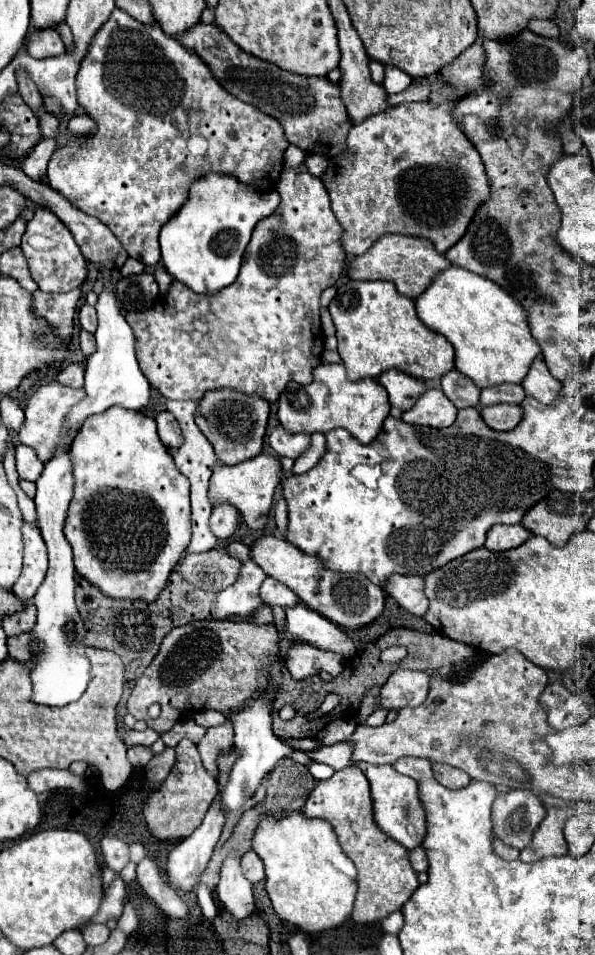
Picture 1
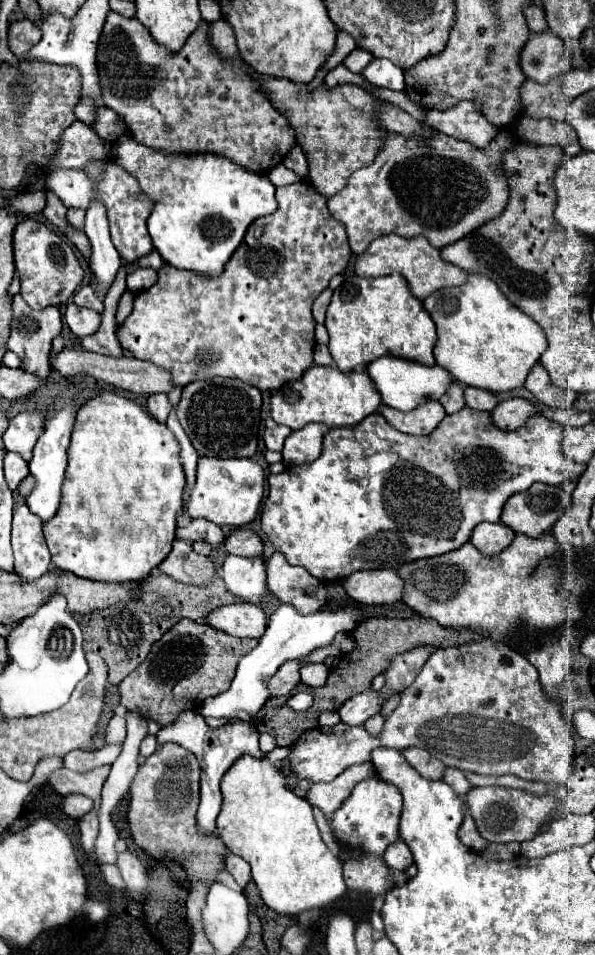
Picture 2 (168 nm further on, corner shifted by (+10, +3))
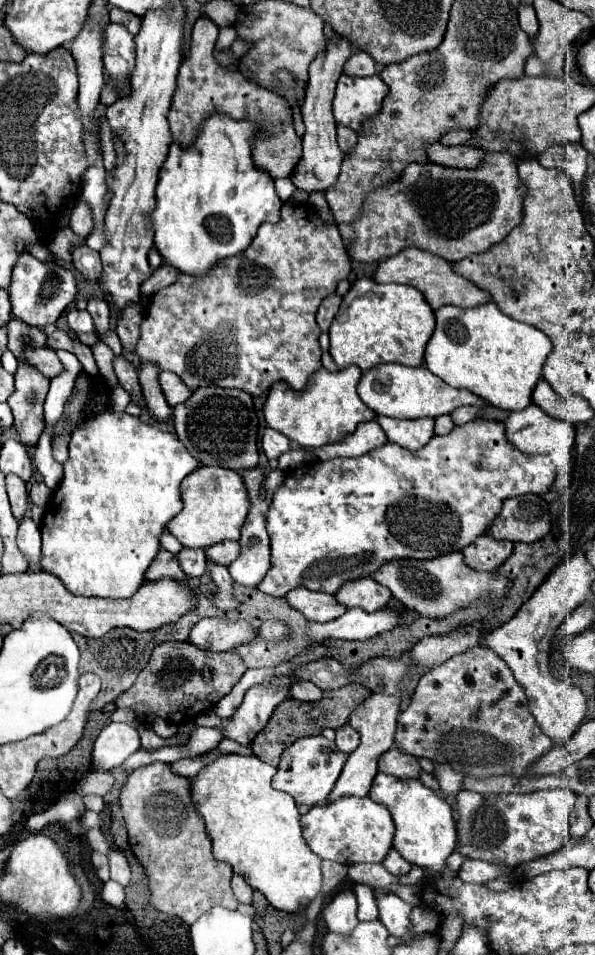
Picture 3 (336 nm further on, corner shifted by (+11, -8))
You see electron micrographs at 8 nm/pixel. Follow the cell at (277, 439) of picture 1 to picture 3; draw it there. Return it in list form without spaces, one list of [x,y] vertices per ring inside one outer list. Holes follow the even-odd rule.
[[[266,427],[264,437],[262,437],[262,449],[268,459],[278,459],[284,451],[290,449],[290,441],[282,433]]]

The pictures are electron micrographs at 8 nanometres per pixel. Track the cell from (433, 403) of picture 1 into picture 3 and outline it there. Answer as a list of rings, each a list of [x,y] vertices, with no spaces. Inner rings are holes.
[[[378,417],[376,419],[384,429],[386,437],[392,443],[398,443],[404,449],[416,451],[424,447],[434,437],[434,419],[392,419],[392,417]]]

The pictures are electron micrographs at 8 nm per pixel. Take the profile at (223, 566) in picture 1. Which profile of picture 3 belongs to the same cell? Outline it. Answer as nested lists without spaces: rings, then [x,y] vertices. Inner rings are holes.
[[[160,549],[158,557],[152,561],[152,567],[148,567],[148,571],[146,571],[146,579],[158,581],[164,577],[174,579],[174,581],[188,581],[188,575],[184,575],[178,557],[166,549]]]

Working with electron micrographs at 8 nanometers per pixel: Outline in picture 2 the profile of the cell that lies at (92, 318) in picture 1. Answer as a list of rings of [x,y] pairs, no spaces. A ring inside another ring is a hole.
[[[69,302],[65,308],[65,322],[69,324],[71,332],[77,338],[81,338],[81,336],[91,336],[93,332],[97,332],[101,324],[101,316],[95,310],[81,308],[75,302]]]

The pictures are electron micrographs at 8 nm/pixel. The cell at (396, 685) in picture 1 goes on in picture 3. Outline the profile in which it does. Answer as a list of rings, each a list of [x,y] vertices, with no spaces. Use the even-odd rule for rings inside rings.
[[[350,723],[336,729],[336,745],[340,747],[340,751],[352,753],[358,747],[358,743],[360,743],[358,741],[358,731]]]

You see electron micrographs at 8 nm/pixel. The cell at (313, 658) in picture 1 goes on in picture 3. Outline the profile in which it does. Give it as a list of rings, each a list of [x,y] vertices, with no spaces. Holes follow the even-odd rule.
[[[274,683],[254,685],[248,689],[242,705],[238,707],[232,719],[220,721],[214,711],[208,711],[200,715],[194,723],[198,727],[220,727],[224,731],[224,737],[234,739],[242,745],[250,745],[250,741],[268,723],[276,705],[288,699],[288,693],[290,689],[284,685],[278,685],[278,687]]]

